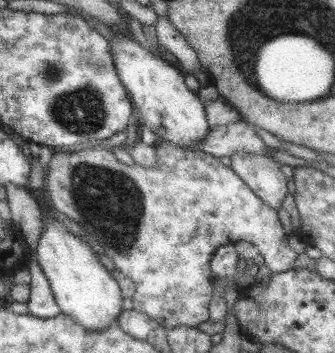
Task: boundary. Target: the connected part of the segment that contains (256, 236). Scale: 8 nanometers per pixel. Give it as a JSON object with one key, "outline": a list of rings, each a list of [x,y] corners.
{"outline":[[[163,142],[156,148],[155,165],[153,167],[145,168],[133,163],[133,165],[125,165],[117,159],[109,150],[81,150],[81,152],[59,152],[51,156],[48,166],[45,170],[44,186],[47,191],[47,198],[51,202],[54,211],[64,214],[69,220],[77,222],[79,226],[83,226],[87,230],[87,234],[91,234],[99,244],[103,244],[103,253],[115,265],[115,268],[133,281],[135,290],[130,296],[133,310],[145,313],[158,326],[161,326],[166,332],[170,329],[176,328],[178,325],[197,326],[201,322],[209,321],[208,306],[212,297],[213,287],[209,282],[209,276],[212,276],[211,269],[209,269],[209,260],[213,256],[213,252],[218,246],[233,246],[234,242],[245,240],[249,244],[253,244],[258,250],[258,254],[264,260],[264,266],[269,269],[271,274],[279,274],[285,272],[289,268],[293,268],[297,255],[293,248],[289,247],[287,242],[287,235],[284,234],[281,222],[277,218],[277,212],[273,208],[269,208],[261,198],[257,197],[253,192],[236,176],[235,171],[229,167],[224,166],[219,158],[210,154],[195,149],[185,149],[174,145],[173,143]]]}

